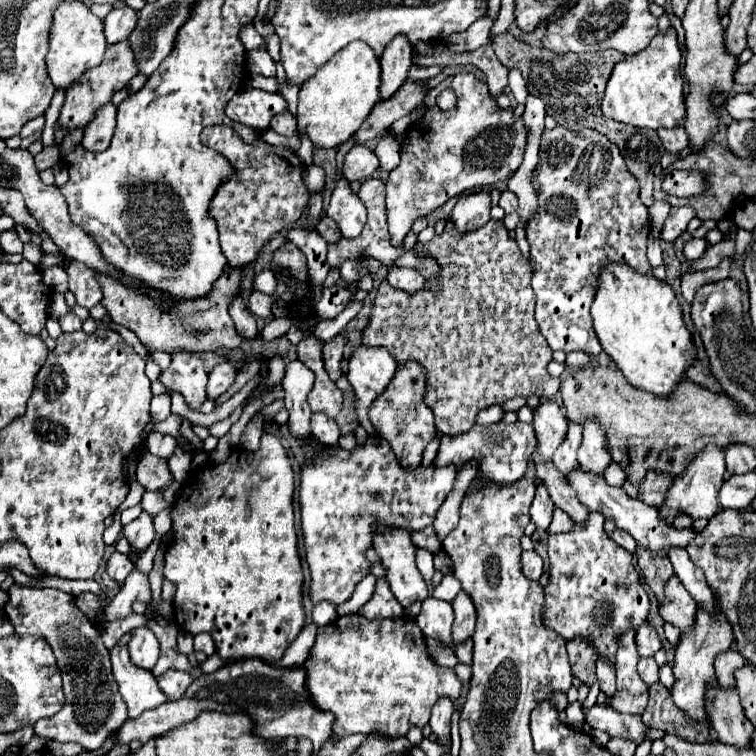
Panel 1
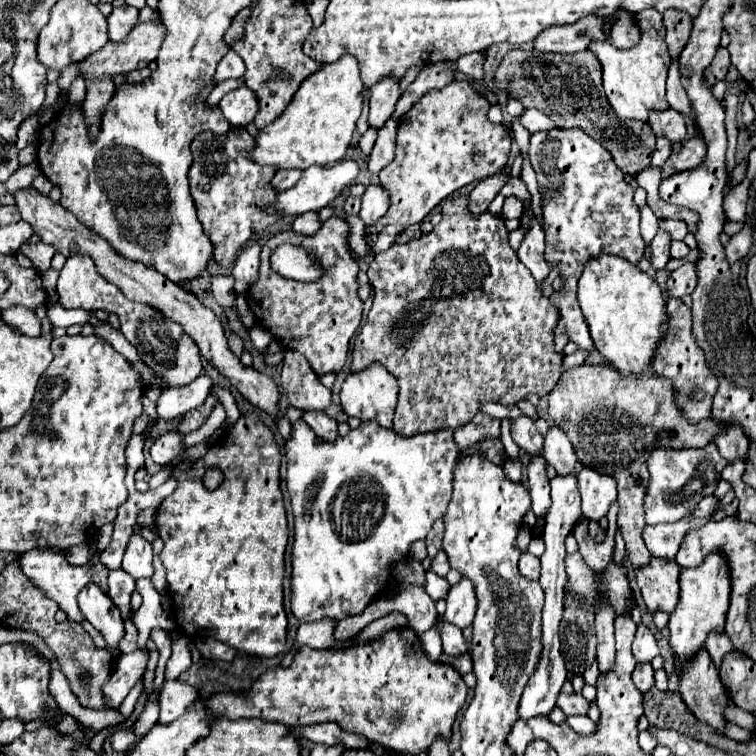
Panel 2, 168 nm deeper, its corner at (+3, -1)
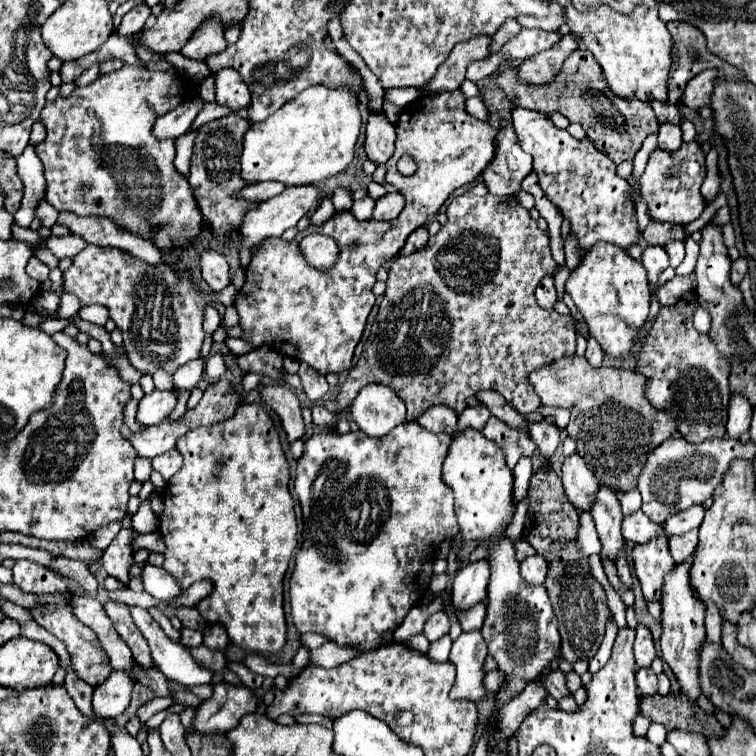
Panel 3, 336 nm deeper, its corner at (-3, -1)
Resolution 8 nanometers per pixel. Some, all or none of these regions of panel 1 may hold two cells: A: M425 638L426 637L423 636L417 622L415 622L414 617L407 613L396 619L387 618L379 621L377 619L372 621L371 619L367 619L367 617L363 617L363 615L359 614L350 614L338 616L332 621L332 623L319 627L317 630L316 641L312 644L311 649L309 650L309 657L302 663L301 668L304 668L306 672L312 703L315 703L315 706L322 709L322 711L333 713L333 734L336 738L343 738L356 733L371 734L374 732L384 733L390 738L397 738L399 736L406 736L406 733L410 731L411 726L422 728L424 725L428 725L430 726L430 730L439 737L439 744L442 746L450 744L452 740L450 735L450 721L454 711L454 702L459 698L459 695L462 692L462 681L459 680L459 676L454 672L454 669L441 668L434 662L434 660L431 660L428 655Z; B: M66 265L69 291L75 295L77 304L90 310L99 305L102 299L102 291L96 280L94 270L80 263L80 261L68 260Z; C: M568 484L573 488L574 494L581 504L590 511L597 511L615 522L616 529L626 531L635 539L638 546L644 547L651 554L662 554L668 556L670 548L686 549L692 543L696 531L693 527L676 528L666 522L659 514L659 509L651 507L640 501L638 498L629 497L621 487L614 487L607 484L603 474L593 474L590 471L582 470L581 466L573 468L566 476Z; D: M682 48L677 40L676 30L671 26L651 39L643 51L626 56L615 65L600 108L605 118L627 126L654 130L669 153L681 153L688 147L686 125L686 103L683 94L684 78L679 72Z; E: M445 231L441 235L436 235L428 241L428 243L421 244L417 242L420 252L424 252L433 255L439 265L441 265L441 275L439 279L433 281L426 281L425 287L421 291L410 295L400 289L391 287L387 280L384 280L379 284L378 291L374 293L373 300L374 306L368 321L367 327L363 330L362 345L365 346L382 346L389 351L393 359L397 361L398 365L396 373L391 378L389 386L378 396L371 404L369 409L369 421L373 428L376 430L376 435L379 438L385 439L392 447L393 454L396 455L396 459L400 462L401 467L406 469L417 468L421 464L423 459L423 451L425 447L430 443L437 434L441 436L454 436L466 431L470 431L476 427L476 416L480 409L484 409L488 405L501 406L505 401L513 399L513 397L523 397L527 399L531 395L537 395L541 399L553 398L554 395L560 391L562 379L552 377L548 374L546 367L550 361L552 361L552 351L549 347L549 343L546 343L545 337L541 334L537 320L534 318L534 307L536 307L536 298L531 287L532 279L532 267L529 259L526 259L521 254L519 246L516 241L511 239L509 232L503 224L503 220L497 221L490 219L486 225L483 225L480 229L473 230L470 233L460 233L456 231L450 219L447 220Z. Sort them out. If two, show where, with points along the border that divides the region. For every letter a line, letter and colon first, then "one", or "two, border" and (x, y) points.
A: two, border (453, 702), (446, 695), (442, 695), (431, 707), (428, 724)
B: one
C: one
D: two, border (683, 126), (661, 127), (655, 131)
E: two, border (398, 364), (410, 360), (417, 361), (425, 371), (424, 402), (433, 413), (438, 433)

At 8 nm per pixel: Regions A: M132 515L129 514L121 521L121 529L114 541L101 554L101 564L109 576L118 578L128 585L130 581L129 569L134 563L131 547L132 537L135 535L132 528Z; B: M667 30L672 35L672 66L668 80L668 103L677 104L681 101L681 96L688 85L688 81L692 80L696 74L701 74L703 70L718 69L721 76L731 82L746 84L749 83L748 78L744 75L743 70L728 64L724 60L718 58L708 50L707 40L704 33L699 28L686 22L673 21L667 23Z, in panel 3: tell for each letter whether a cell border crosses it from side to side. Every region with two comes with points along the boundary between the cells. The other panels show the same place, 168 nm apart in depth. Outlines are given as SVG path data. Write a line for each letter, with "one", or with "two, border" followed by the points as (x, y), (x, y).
A: one
B: one

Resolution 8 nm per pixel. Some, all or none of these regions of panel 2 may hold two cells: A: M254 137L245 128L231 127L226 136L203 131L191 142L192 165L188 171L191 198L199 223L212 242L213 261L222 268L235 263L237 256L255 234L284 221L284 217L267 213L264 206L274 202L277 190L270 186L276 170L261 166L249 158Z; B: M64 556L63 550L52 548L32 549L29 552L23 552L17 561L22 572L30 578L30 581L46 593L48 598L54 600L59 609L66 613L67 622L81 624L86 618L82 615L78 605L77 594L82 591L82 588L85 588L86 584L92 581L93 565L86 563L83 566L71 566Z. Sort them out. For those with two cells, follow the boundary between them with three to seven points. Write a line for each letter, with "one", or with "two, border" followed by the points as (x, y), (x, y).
A: one
B: one

